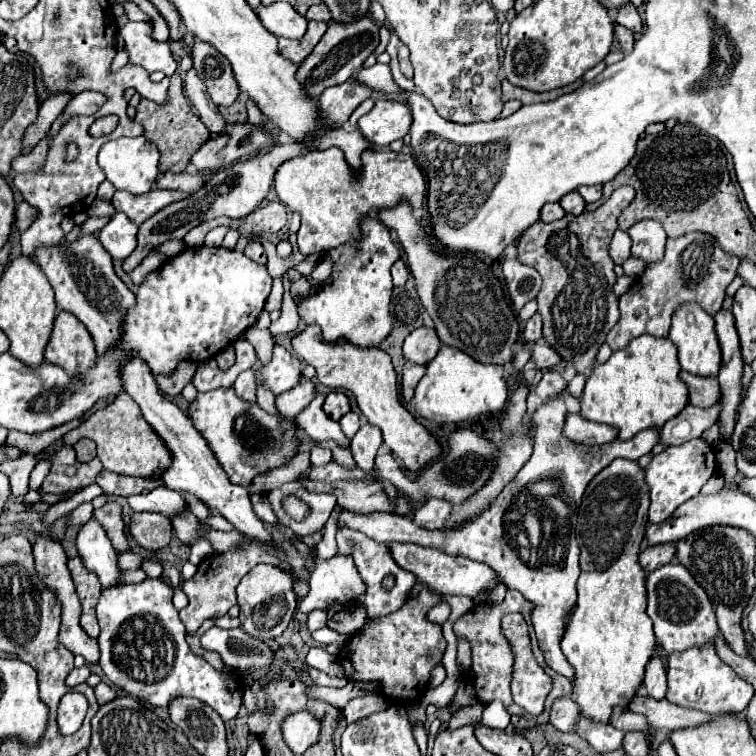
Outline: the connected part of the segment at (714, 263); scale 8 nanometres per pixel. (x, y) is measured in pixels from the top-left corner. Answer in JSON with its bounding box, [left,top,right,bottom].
[606,232,740,350]

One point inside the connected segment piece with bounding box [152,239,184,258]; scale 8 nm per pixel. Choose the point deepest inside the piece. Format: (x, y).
(170, 248)

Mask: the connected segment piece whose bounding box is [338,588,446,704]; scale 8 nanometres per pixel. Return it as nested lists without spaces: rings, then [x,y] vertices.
[[[424,588],[416,598],[406,600],[400,610],[380,618],[368,618],[368,626],[362,632],[356,632],[338,654],[344,676],[350,682],[376,682],[380,692],[392,702],[414,702],[420,692],[428,690],[430,670],[440,664],[446,650],[446,640],[442,638],[440,626],[426,620],[428,608],[440,600],[442,596]]]

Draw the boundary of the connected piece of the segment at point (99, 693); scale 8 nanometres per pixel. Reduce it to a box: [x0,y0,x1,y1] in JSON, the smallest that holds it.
[94,682,118,704]

